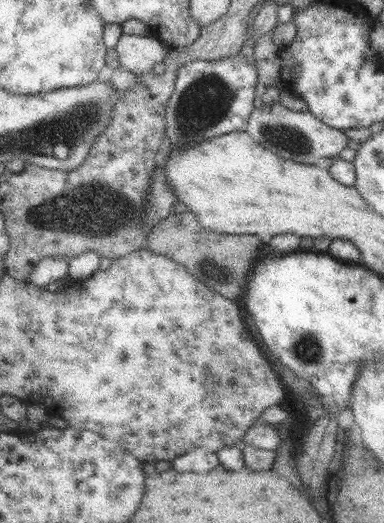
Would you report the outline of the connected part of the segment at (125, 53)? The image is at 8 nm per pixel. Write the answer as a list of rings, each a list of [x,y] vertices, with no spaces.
[[[122,33],[114,49],[120,67],[136,75],[150,73],[152,66],[167,54],[167,45],[151,33],[145,36]]]

